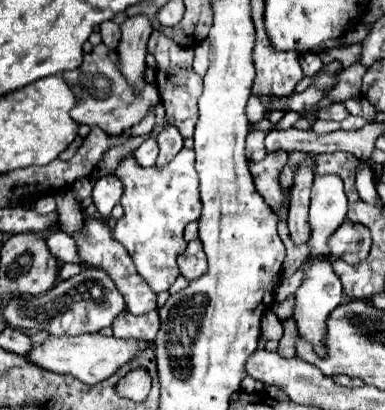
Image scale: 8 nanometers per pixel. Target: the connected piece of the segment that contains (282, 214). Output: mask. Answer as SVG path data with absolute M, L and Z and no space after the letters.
M272 152L260 162L250 162L256 190L278 216L278 220L286 220L290 210L290 188L282 188L280 184L280 174L286 164L286 158L288 152Z

